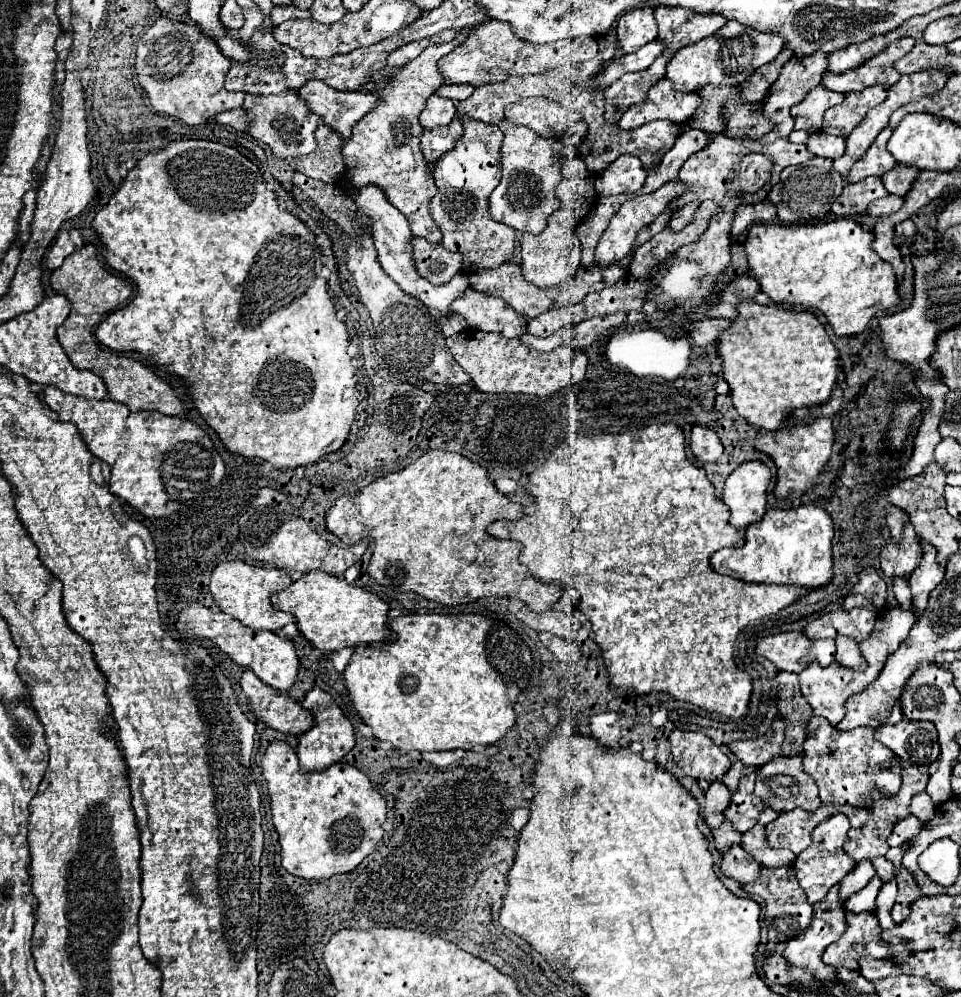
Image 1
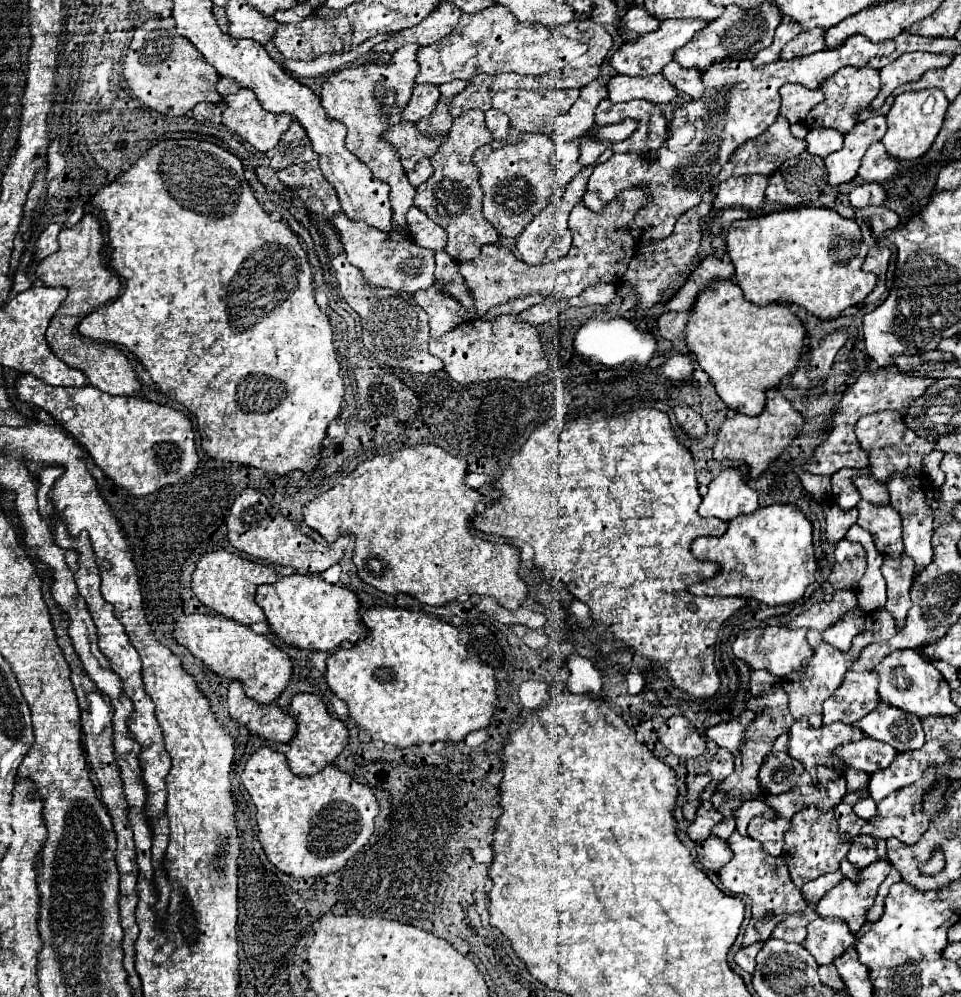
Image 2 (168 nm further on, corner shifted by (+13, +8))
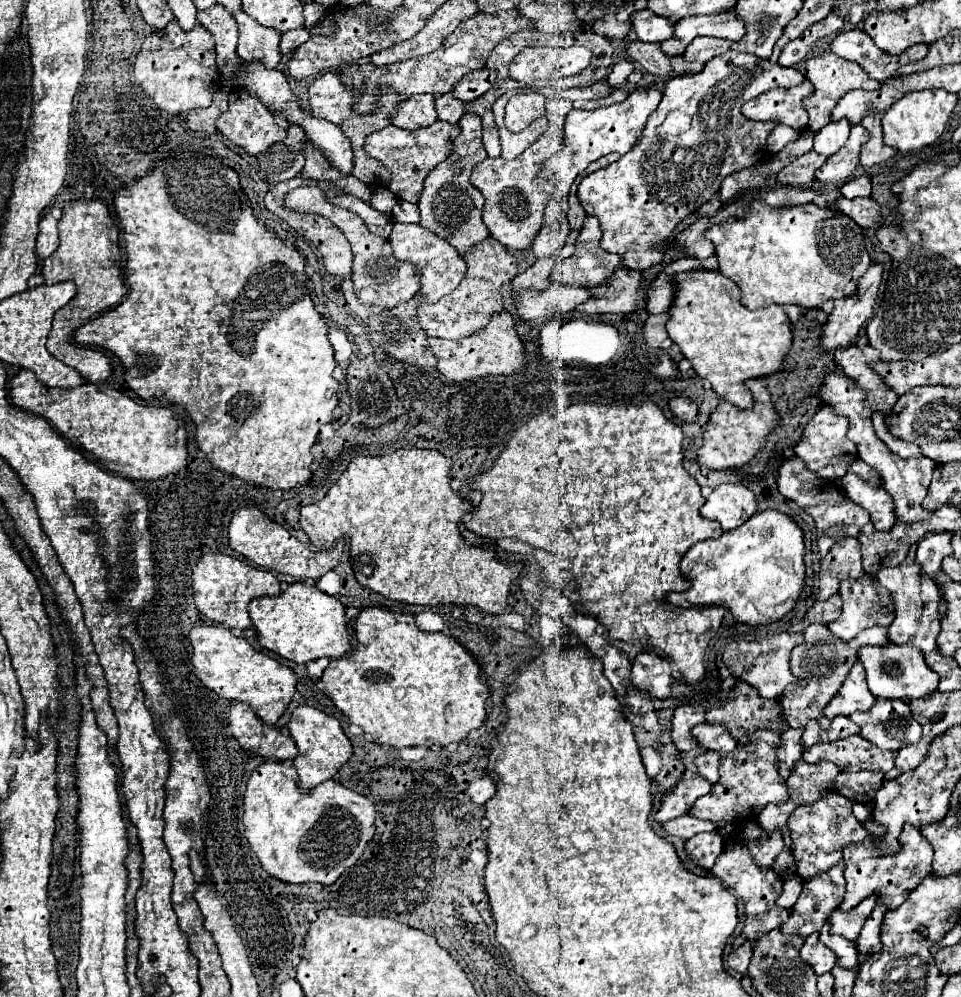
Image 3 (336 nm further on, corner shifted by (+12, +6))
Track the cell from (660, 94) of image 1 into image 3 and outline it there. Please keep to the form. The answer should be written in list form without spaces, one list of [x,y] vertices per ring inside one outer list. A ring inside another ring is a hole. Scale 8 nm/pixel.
[[[621,60],[613,66],[613,72],[609,74],[607,78],[607,84],[611,88],[617,88],[617,86],[623,86],[627,84],[627,78],[629,78],[629,60]]]

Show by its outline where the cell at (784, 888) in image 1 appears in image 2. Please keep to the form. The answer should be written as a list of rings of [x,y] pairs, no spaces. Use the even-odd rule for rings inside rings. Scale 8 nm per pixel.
[[[734,832],[728,838],[728,844],[734,850],[734,858],[732,858],[732,862],[728,862],[728,866],[724,866],[718,872],[718,878],[724,884],[724,888],[730,890],[732,894],[746,894],[752,898],[752,918],[750,918],[746,934],[744,934],[744,946],[754,944],[754,942],[766,942],[766,938],[772,936],[772,930],[776,928],[776,924],[782,922],[790,914],[802,912],[806,908],[806,902],[804,902],[800,890],[790,880],[786,862],[782,856],[774,858],[774,856],[766,854],[758,840],[740,836],[738,832]]]

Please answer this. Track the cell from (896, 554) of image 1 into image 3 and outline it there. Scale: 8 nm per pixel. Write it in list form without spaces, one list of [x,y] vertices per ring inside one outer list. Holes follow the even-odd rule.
[[[845,474],[841,478],[845,494],[871,514],[871,522],[877,530],[891,530],[895,526],[895,508],[891,496],[883,488],[869,486],[863,478],[855,474]]]

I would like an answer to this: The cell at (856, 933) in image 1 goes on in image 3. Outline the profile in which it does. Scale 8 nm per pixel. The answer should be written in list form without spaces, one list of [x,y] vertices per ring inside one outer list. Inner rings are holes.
[[[811,934],[805,938],[805,944],[801,948],[801,958],[815,968],[817,974],[831,972],[837,958],[835,954],[819,940],[819,934]]]

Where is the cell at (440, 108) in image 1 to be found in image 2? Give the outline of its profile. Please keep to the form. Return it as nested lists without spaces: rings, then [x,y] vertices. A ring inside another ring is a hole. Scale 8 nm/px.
[[[430,84],[414,86],[412,98],[402,112],[402,120],[418,122],[420,118],[428,118],[434,112],[438,100],[440,100],[440,92],[436,86],[430,86]]]

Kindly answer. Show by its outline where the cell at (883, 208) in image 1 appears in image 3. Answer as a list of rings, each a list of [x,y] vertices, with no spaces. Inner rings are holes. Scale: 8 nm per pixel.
[[[867,176],[853,178],[841,186],[841,194],[845,198],[859,198],[859,196],[867,198],[867,196],[871,196],[871,180]]]

